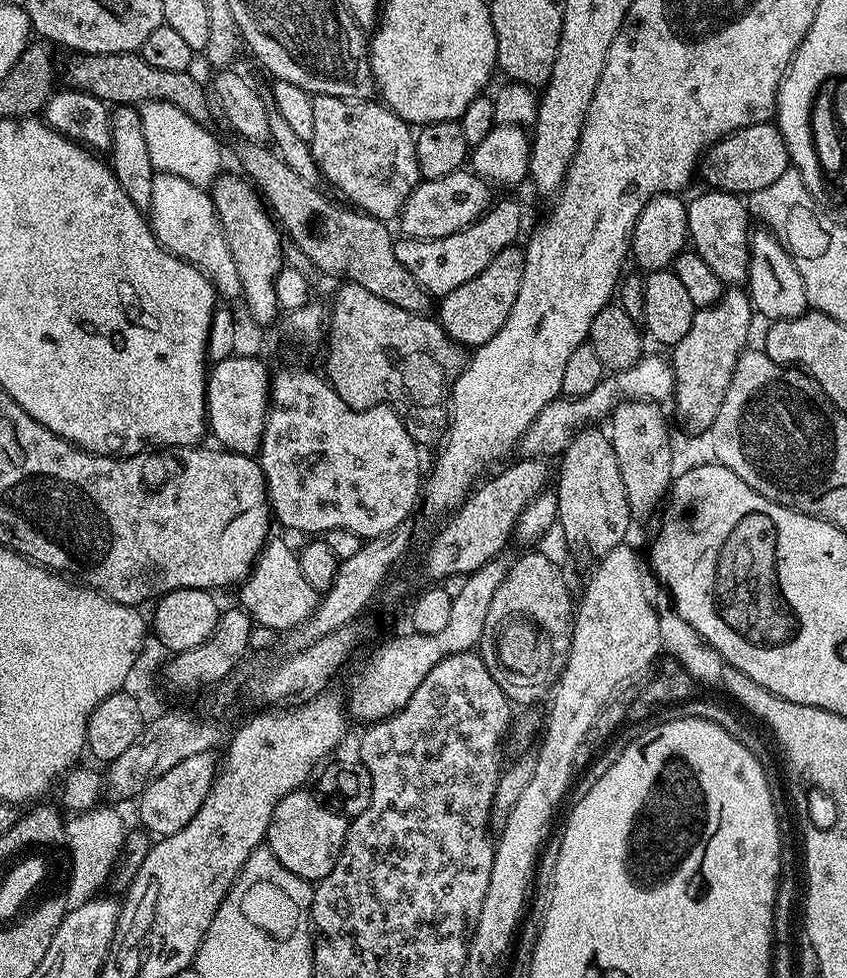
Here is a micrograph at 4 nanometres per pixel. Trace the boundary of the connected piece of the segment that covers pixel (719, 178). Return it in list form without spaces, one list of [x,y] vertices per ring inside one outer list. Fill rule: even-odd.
[[[775,123],[746,126],[729,136],[723,136],[711,145],[698,164],[699,179],[704,179],[709,189],[737,194],[751,194],[770,186],[790,167],[786,142]]]

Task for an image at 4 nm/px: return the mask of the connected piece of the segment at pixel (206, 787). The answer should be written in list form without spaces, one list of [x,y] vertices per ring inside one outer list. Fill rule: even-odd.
[[[215,751],[193,754],[190,758],[185,758],[183,762],[178,762],[162,778],[154,778],[150,786],[139,796],[140,820],[143,831],[156,838],[163,838],[170,834],[178,834],[186,822],[190,822],[198,814],[202,802],[210,794],[213,782],[216,781],[218,771],[218,756]]]

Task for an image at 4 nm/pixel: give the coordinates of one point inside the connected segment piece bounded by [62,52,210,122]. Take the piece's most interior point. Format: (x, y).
(125, 78)

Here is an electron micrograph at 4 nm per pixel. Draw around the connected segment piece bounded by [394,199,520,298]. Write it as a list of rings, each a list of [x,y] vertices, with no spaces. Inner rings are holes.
[[[497,199],[488,211],[473,224],[466,226],[461,232],[450,234],[446,238],[433,240],[397,239],[394,243],[394,254],[398,254],[398,262],[418,278],[421,286],[428,291],[429,297],[442,298],[450,294],[462,282],[470,282],[486,266],[490,266],[497,254],[513,247],[517,243],[516,235],[520,232],[520,208],[512,200]]]

